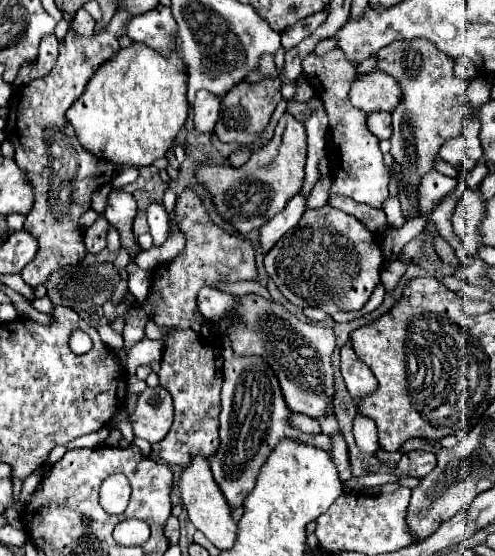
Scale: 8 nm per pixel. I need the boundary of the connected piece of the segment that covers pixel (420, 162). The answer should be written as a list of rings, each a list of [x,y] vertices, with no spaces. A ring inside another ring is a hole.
[[[425,38],[417,40],[399,40],[381,48],[375,54],[377,68],[393,76],[403,92],[403,100],[391,112],[393,116],[393,134],[391,154],[403,166],[403,184],[405,188],[413,184],[419,186],[421,176],[431,170],[433,158],[437,156],[443,142],[459,136],[469,120],[469,100],[465,90],[469,80],[461,80],[455,74],[455,60],[441,52],[433,42]]]

